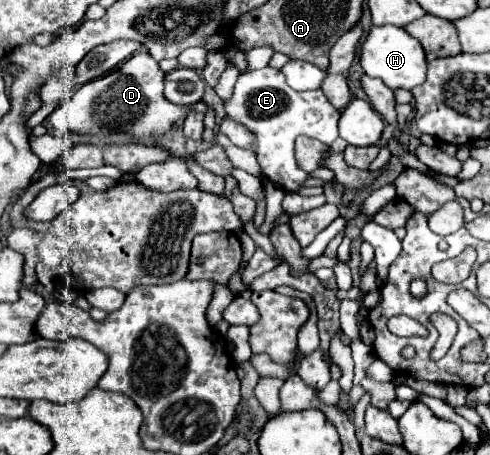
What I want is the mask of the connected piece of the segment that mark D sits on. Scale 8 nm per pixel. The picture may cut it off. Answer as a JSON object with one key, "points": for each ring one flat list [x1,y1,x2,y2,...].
{"points":[[146,51,134,53,126,63,116,71,84,83,78,91,50,115,50,125,56,135,64,135,60,129,70,129,70,133,82,135,110,135,110,133,128,133,136,141,144,143,150,137,164,135,176,119,186,117,186,109,172,105,164,97,164,71,158,61,154,61]]}

